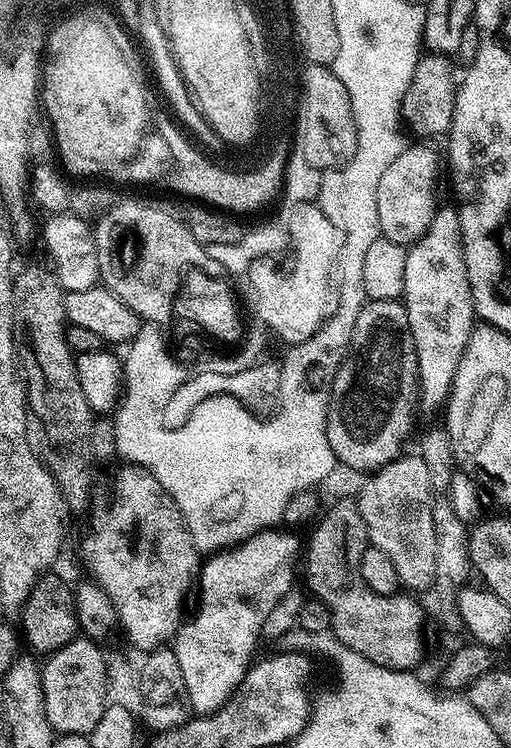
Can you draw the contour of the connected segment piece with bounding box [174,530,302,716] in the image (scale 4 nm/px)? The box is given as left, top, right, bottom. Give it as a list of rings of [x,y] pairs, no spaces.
[[[280,531],[259,532],[235,548],[209,555],[199,569],[200,609],[193,620],[181,623],[174,637],[178,666],[182,666],[186,694],[196,716],[217,712],[235,694],[254,663],[256,635],[261,635],[266,614],[293,587],[292,571],[302,544],[291,531]]]

